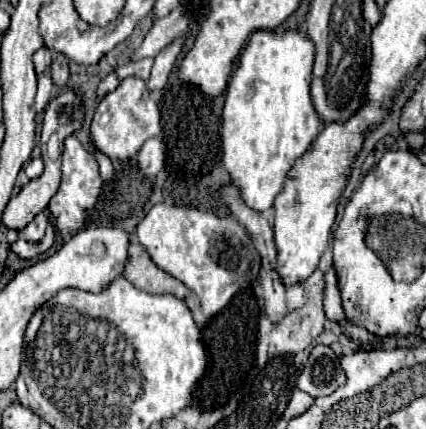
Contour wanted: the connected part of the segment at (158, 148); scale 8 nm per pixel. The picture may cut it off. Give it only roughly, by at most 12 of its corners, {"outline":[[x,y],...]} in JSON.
{"outline":[[151,138],[137,154],[139,170],[155,176],[165,166],[163,138]]}

